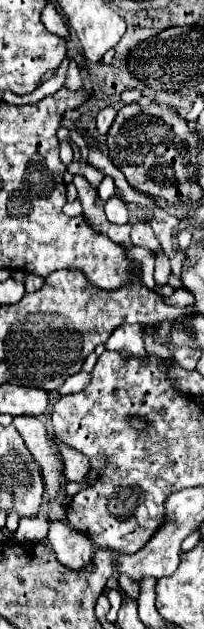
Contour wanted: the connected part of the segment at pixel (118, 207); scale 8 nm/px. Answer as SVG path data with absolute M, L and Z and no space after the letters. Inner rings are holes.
M111 196L105 204L105 216L111 224L127 224L129 222L129 214L127 214L127 206L123 200L119 200L117 196Z

